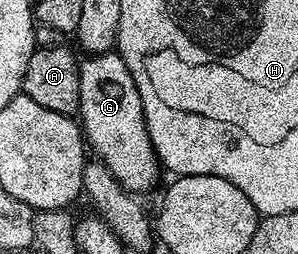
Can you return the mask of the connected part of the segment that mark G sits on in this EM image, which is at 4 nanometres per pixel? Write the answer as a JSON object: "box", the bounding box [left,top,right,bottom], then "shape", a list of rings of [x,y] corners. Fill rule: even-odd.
{"box":[79,51,162,194],"shape":[[[115,51],[89,55],[80,60],[80,110],[79,123],[89,149],[95,159],[105,164],[118,178],[120,185],[130,193],[141,194],[156,184],[162,173],[162,165],[156,159],[156,151],[150,142],[150,134],[144,121],[142,98],[138,86]]]}

